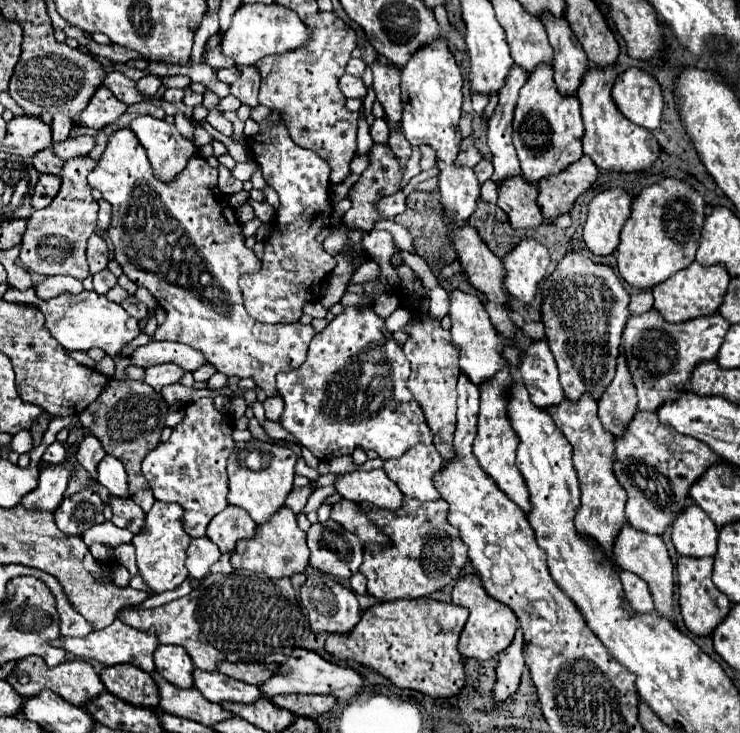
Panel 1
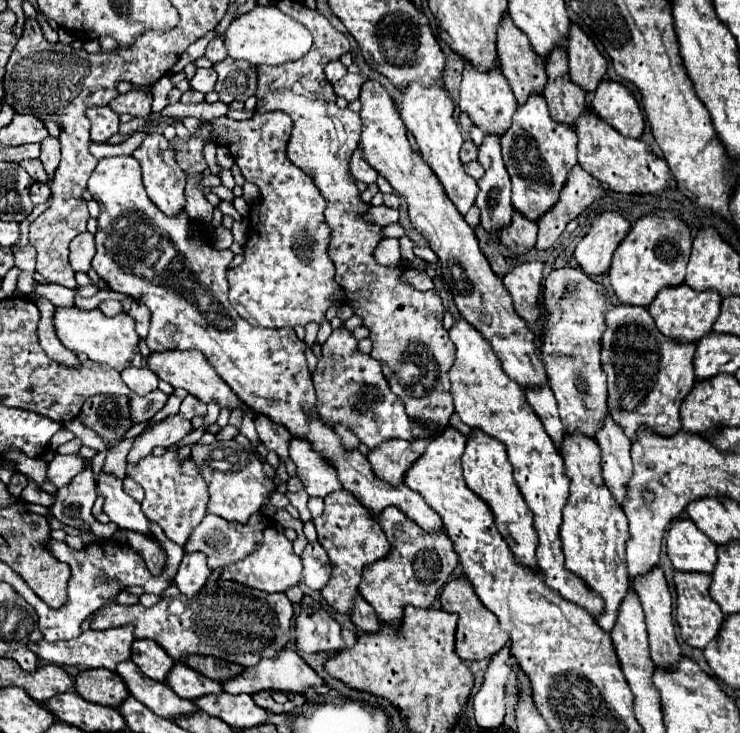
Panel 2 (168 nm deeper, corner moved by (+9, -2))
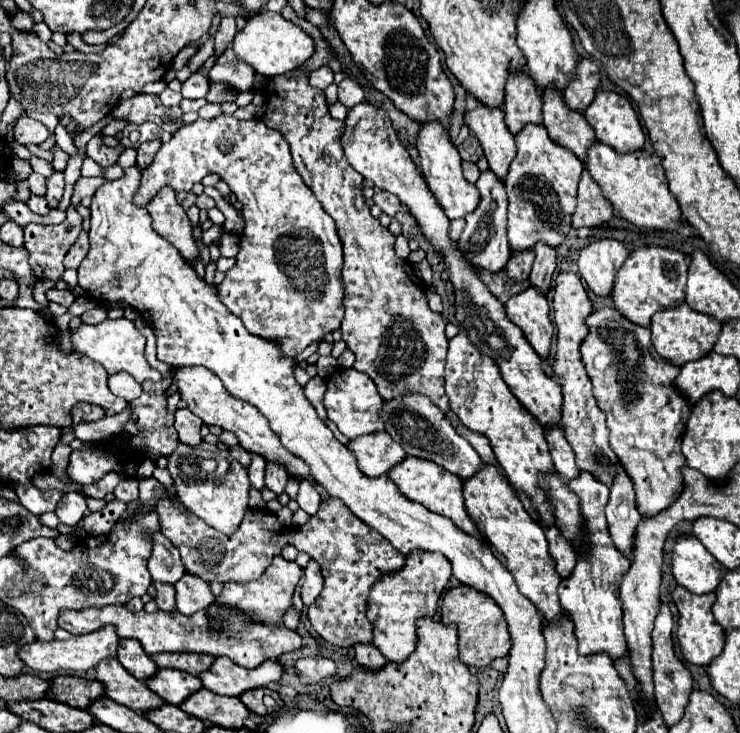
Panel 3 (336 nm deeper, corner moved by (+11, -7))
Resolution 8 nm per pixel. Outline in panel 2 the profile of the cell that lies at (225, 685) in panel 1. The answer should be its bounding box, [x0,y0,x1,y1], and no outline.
[166,662,222,700]

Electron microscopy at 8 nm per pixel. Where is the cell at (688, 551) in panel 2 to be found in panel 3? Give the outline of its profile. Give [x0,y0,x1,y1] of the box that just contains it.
[672,535,724,595]

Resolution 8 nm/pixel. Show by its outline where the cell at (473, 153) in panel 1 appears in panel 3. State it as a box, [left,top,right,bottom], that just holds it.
[458,135,482,163]

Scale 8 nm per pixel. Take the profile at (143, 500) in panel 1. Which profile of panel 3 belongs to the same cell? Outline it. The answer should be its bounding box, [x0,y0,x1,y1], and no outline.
[114,479,138,505]

